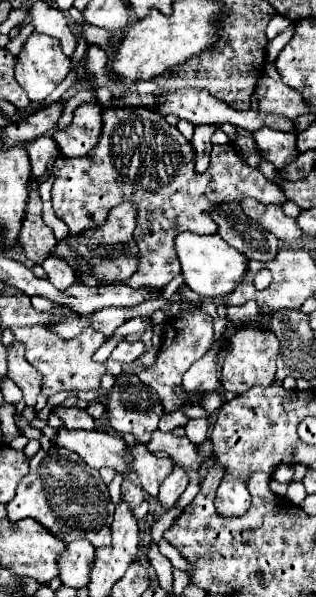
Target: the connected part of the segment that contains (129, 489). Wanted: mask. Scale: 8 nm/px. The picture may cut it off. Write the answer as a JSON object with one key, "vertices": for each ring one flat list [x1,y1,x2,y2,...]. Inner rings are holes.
{"vertices":[[129,477,123,479,123,485,121,485,121,495,123,499,127,499,131,503,131,509,135,509,143,499,145,499,145,493,139,485,135,485]]}

